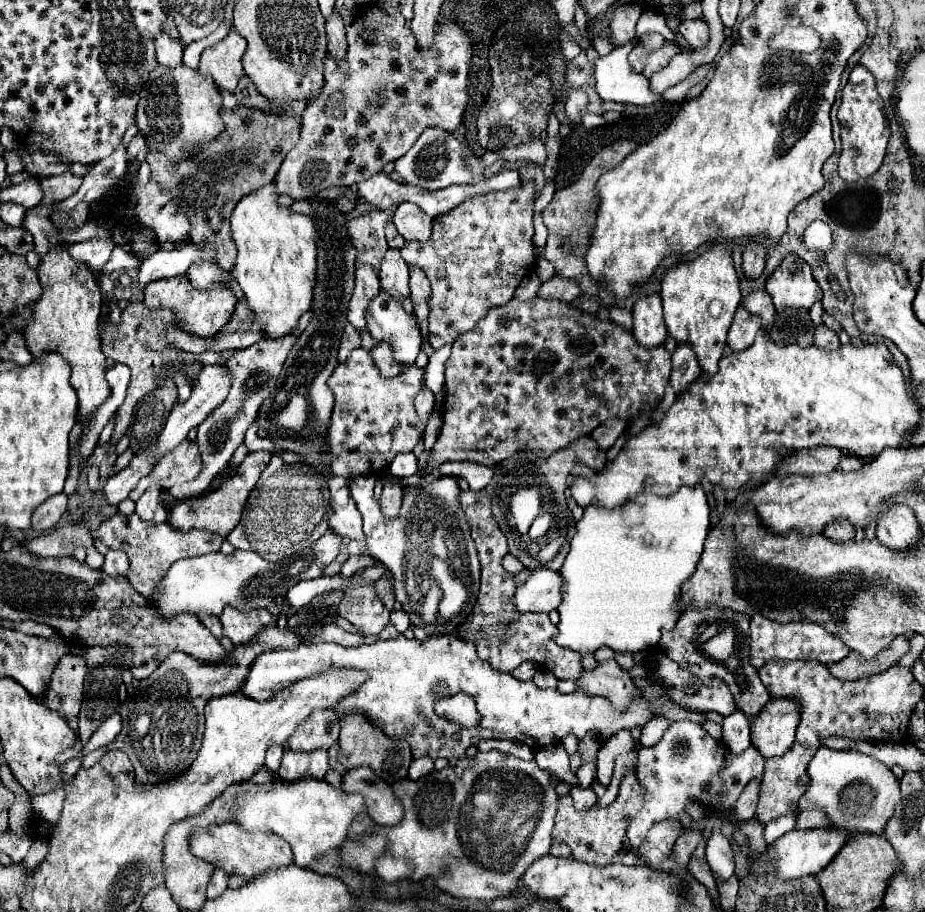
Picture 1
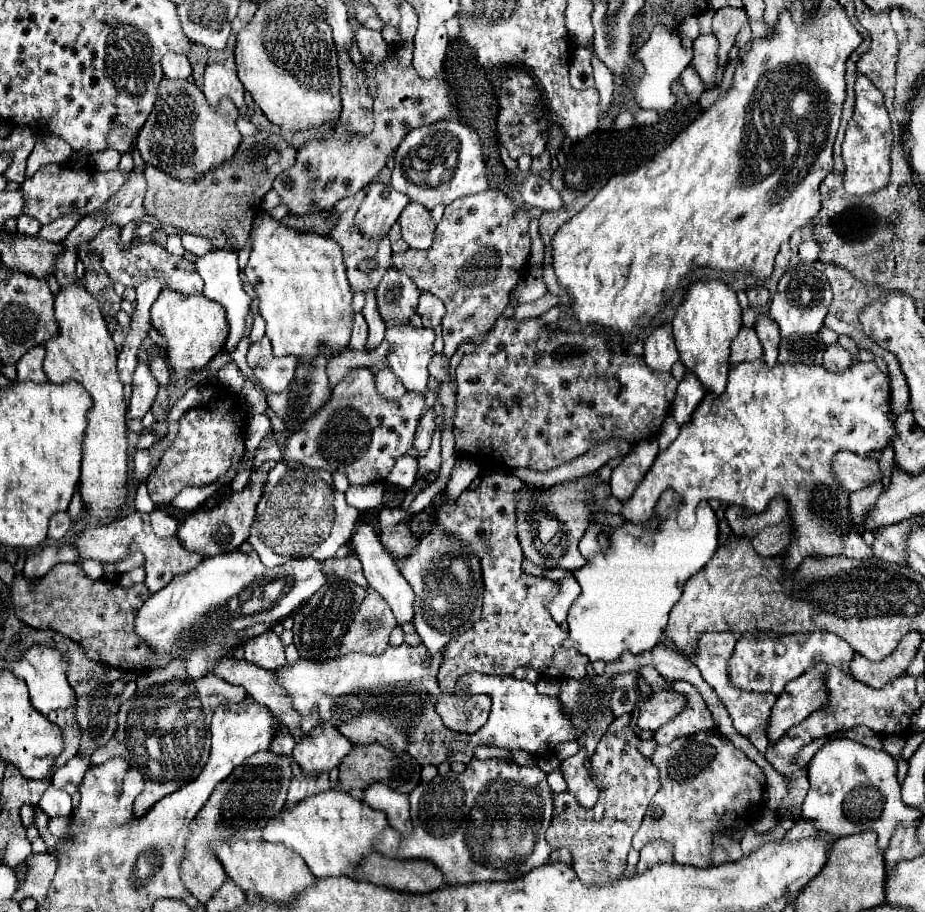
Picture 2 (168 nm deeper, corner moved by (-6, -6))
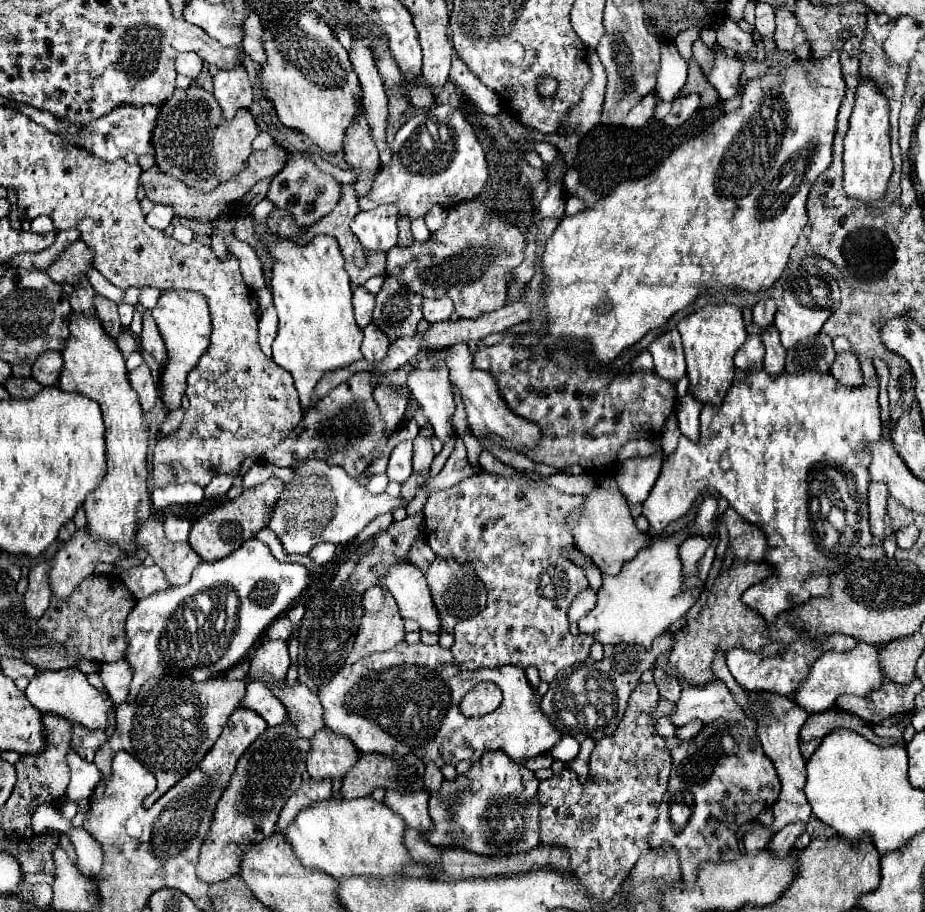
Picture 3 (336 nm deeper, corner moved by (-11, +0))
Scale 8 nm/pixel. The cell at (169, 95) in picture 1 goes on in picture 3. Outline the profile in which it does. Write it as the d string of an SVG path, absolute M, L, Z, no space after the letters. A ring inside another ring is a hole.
M191 85L187 89L175 89L175 93L161 105L151 143L155 161L163 173L175 175L187 187L211 191L247 165L247 157L253 151L251 143L257 135L259 129L249 109L239 109L233 121L225 121L213 93Z

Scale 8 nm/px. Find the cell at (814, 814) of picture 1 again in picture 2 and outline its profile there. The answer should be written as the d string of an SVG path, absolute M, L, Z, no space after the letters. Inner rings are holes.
M798 819L798 821L794 821L792 829L786 833L784 843L796 843L796 841L800 841L800 839L814 837L816 833L818 833L818 831L816 831L814 823L810 823L810 821L806 821L806 819Z

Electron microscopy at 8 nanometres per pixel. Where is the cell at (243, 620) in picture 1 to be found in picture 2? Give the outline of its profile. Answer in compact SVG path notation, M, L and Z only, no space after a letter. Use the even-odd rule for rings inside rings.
M266 631L254 639L248 639L244 643L244 653L246 653L244 655L246 661L268 671L276 671L286 663L284 645L280 643L280 637L274 631Z

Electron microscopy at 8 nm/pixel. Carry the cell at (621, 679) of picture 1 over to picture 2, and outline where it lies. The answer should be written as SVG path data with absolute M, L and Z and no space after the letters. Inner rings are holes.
M662 691L662 695L650 695L650 699L644 699L636 705L636 725L640 729L652 729L658 731L664 723L672 721L682 713L686 707L684 693L676 691Z

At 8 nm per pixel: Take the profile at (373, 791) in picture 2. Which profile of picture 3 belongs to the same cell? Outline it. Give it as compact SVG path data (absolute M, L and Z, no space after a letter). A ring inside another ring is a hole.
M393 789L385 791L385 803L395 813L399 813L409 827L421 833L431 829L431 817L427 813L427 799L429 799L429 793L425 791L419 791L419 793L399 793Z

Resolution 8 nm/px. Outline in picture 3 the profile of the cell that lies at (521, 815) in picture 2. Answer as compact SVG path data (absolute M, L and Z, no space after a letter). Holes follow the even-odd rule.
M487 751L483 753L483 757L479 761L475 761L471 765L471 769L463 775L457 775L455 781L443 781L443 785L435 791L435 793L429 793L429 817L433 821L433 829L429 829L425 833L427 841L435 847L459 847L459 849L465 849L465 851L471 851L471 853L477 853L477 855L485 855L485 857L497 857L497 855L523 855L523 853L529 853L531 849L537 849L541 845L539 841L539 797L537 797L537 789L539 789L539 779L535 777L535 771L529 771L527 767L523 765L515 765L507 755L499 753L499 751Z

